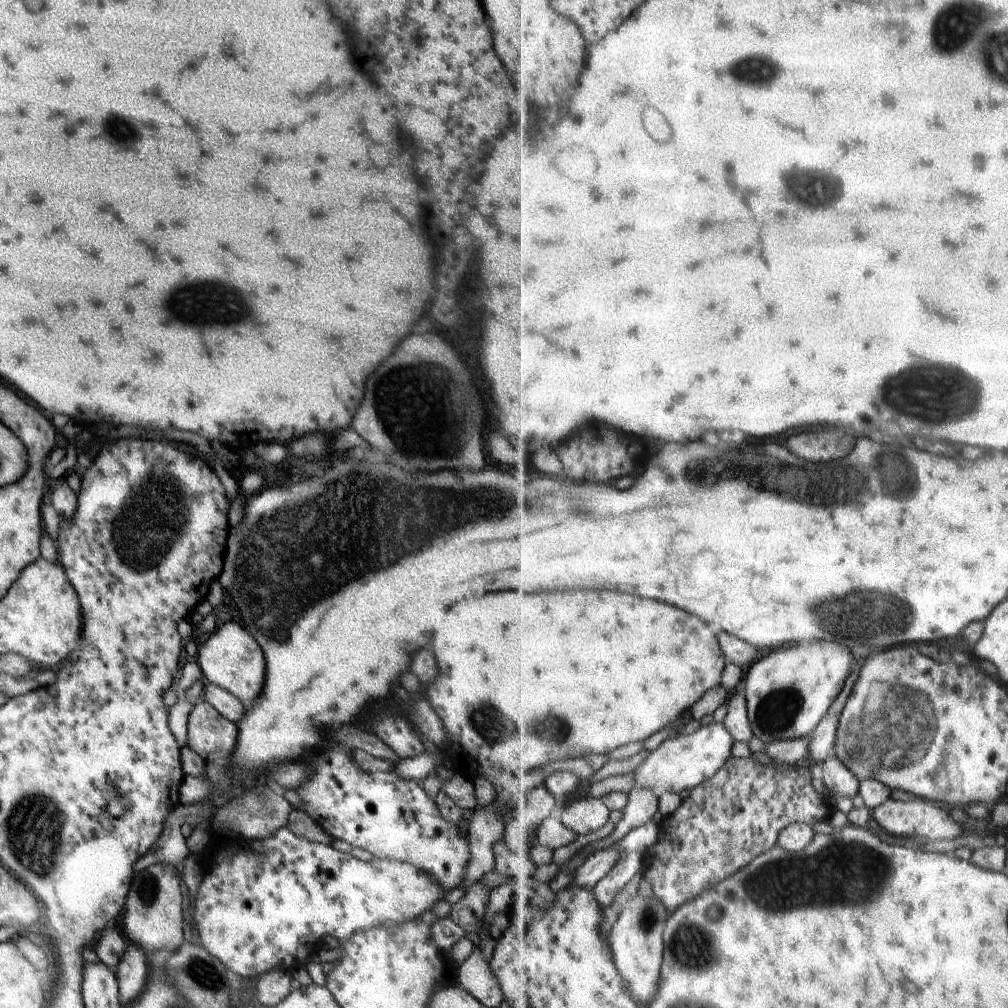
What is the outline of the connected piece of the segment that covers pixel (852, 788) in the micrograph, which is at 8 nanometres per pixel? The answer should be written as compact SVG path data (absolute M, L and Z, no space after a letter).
M835 755L823 764L820 773L826 788L836 798L854 800L861 792L861 780Z

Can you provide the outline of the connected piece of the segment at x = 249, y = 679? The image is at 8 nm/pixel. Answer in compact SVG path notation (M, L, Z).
M222 624L216 632L200 639L195 660L205 681L227 690L245 705L250 705L262 694L266 678L266 660L258 642L238 624Z

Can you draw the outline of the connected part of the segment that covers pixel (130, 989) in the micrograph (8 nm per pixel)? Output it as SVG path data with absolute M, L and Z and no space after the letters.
M129 943L114 970L120 990L121 1006L130 1006L144 990L150 966L147 956L136 944Z

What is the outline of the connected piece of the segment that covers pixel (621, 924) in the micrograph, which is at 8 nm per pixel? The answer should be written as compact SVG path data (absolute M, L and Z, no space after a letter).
M637 894L620 909L618 920L611 928L609 941L614 952L614 962L620 974L638 1000L648 1005L660 992L662 968L665 960L665 932L672 912L658 900L658 896Z

